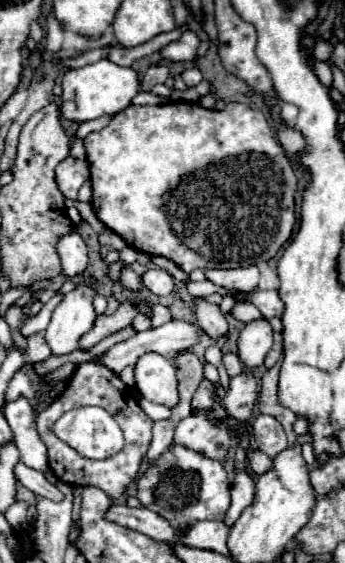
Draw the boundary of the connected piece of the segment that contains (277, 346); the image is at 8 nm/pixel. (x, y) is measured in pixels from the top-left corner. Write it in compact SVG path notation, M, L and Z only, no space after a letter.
M276 333L276 335L274 335L274 345L272 345L272 349L268 351L268 359L264 361L264 367L270 369L280 357L282 357L282 335Z

